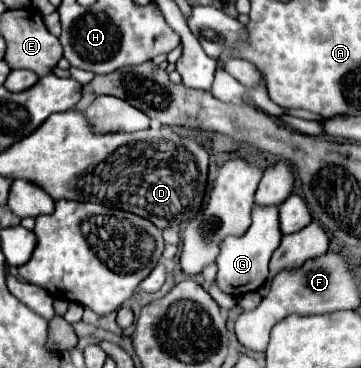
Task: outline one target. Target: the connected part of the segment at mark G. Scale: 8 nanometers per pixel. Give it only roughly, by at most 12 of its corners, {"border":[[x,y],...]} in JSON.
{"border":[[254,205],[250,229],[220,245],[216,281],[258,291],[282,241],[278,207]]}

